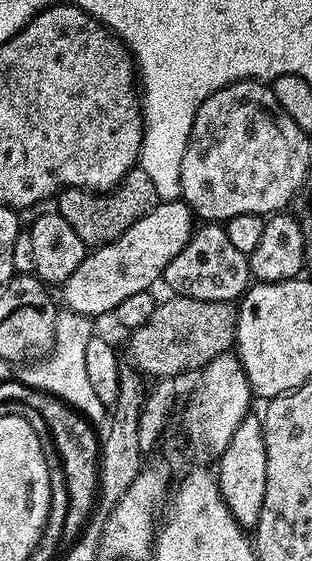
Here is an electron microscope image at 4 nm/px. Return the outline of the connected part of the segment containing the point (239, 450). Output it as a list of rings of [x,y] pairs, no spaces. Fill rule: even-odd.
[[[251,413],[240,421],[236,433],[232,433],[232,441],[220,452],[222,459],[216,466],[218,488],[230,511],[241,527],[254,529],[258,526],[260,509],[264,505],[264,485],[268,481],[268,457],[264,453],[264,429],[262,420]]]

